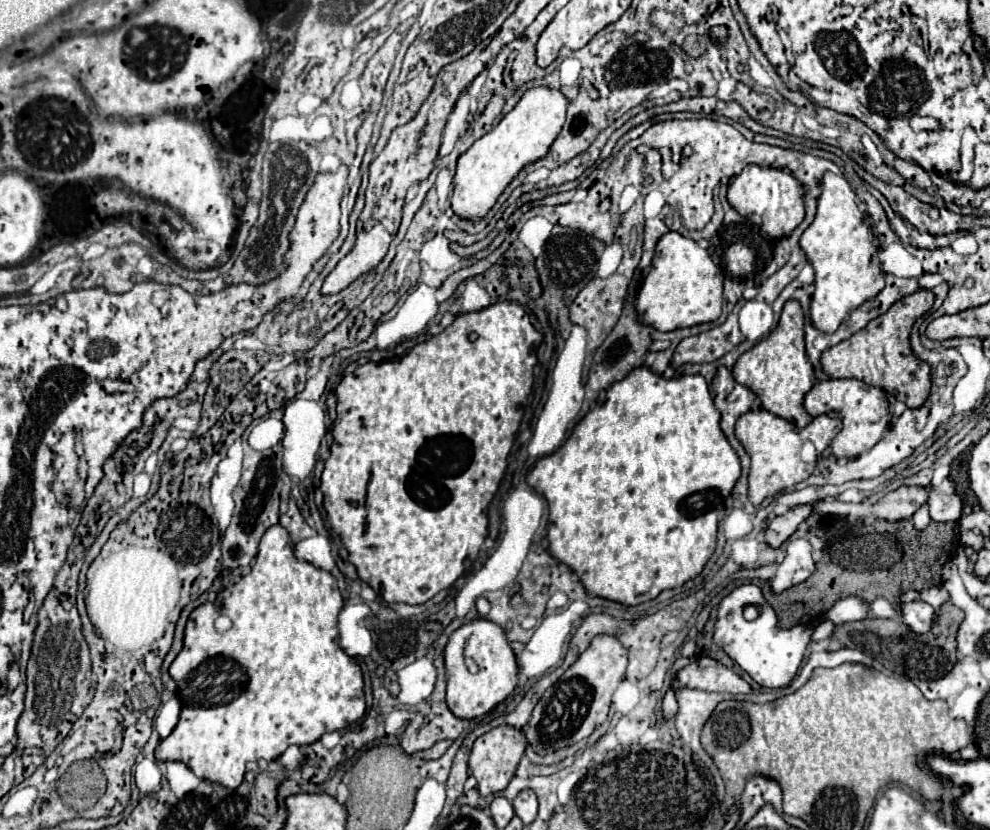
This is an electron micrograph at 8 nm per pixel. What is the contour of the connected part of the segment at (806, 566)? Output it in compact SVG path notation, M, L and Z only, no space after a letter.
M799 538L787 544L785 560L779 564L775 578L769 582L773 592L783 592L791 586L805 582L815 572L813 548L807 538Z

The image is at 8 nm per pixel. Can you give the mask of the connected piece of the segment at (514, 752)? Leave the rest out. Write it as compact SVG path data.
M513 726L493 728L491 732L487 732L475 740L475 748L471 750L471 756L469 756L469 770L477 780L477 790L481 796L499 794L501 790L507 788L525 748L527 748L525 736L521 734L521 730L517 730Z

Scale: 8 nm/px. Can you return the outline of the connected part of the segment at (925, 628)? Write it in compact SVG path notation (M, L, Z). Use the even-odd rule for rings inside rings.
M909 602L901 608L903 616L901 620L917 634L925 634L931 630L933 626L933 618L935 618L935 608L929 606L927 602Z

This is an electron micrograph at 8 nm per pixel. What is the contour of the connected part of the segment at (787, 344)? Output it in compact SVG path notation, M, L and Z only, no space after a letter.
M787 300L777 328L765 340L761 340L751 350L741 354L733 366L733 378L739 384L751 388L759 396L761 406L767 412L771 412L799 428L807 426L813 420L803 408L803 398L815 384L813 366L805 354L803 329L804 315L801 304L797 300Z

